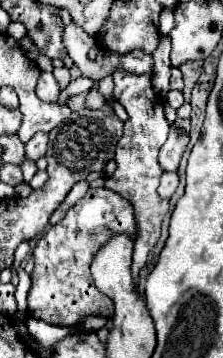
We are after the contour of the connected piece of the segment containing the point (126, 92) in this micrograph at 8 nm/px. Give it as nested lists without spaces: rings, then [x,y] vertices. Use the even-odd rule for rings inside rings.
[[[119,69],[119,71],[115,71],[113,79],[115,79],[113,95],[125,107],[125,111],[129,113],[129,119],[125,121],[123,137],[119,139],[117,149],[115,149],[117,169],[111,177],[105,179],[105,187],[119,193],[121,197],[125,197],[133,205],[135,223],[137,223],[137,237],[135,237],[131,271],[133,271],[133,277],[137,283],[139,269],[145,265],[149,251],[157,243],[159,233],[161,233],[161,221],[163,221],[165,213],[169,211],[169,201],[161,199],[157,195],[157,185],[159,185],[159,179],[163,175],[163,169],[157,163],[157,155],[159,155],[159,149],[169,135],[169,123],[163,115],[163,99],[153,93],[149,73],[147,75],[133,75],[129,71]],[[157,103],[159,103],[159,113],[155,113]]]

